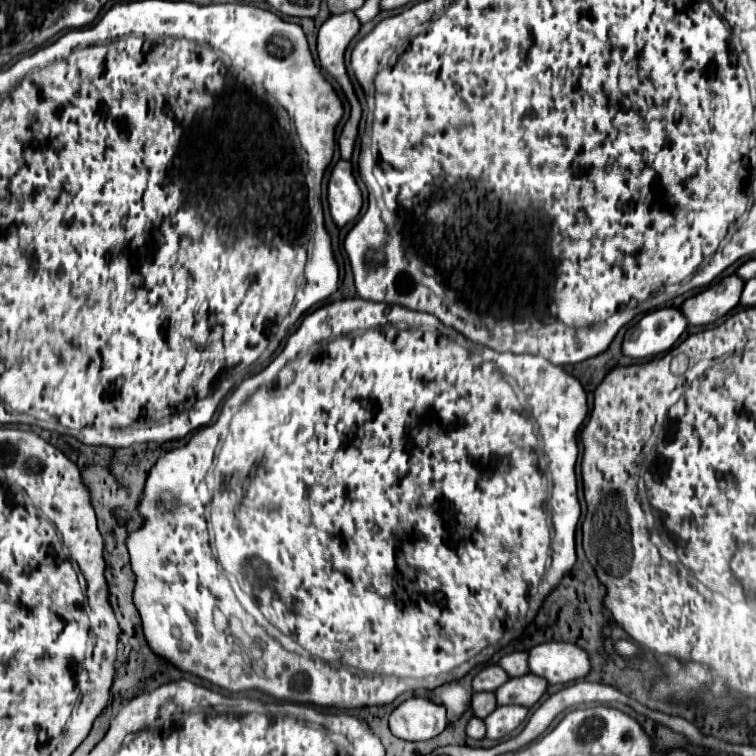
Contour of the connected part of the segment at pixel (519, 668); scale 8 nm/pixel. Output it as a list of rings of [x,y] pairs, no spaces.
[[[514,651],[510,655],[504,655],[498,663],[510,677],[520,677],[528,673],[528,653],[526,651]]]

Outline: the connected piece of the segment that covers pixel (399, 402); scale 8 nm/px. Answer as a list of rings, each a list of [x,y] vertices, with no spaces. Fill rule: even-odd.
[[[344,299],[324,305],[304,317],[282,353],[264,368],[264,373],[278,373],[276,381],[260,385],[240,409],[226,403],[216,423],[198,431],[186,445],[160,457],[148,474],[138,507],[146,523],[142,529],[130,533],[126,543],[132,571],[136,573],[134,603],[140,611],[148,645],[156,655],[162,655],[182,671],[234,693],[258,689],[282,701],[364,707],[392,703],[400,693],[416,689],[414,681],[404,679],[416,679],[418,687],[436,687],[436,679],[446,677],[446,681],[454,681],[462,677],[474,667],[474,655],[486,645],[496,643],[510,623],[524,617],[526,611],[526,620],[533,621],[548,593],[576,561],[574,531],[580,519],[580,503],[576,499],[574,465],[578,459],[576,435],[588,413],[586,393],[578,379],[544,357],[494,351],[460,334],[444,327],[434,315],[408,311],[398,305],[388,307],[364,299]],[[446,341],[450,341],[450,395],[458,397],[446,397],[448,375],[440,375],[440,355]],[[164,495],[170,495],[170,503],[174,501],[172,509],[166,509]]]

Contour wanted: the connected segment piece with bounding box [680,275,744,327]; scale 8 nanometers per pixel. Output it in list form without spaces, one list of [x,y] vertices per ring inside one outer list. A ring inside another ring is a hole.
[[[736,275],[724,277],[720,283],[710,285],[702,293],[688,297],[682,303],[680,311],[688,321],[688,325],[694,325],[694,327],[712,325],[738,305],[742,287],[744,287],[744,281],[740,277]]]

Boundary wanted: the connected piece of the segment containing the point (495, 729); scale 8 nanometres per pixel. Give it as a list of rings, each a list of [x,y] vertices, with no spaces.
[[[504,705],[496,707],[486,719],[486,737],[488,739],[502,739],[504,735],[512,733],[528,715],[526,707],[520,705]]]

